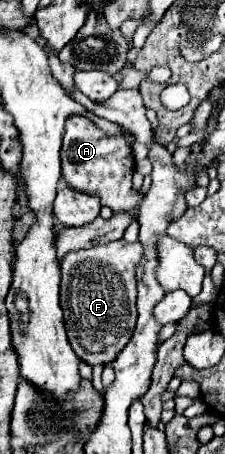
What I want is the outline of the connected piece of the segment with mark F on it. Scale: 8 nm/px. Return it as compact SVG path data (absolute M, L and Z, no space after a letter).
M119 239L69 253L61 259L61 309L73 351L87 365L109 365L131 339L137 321L135 267L141 261L141 243Z

